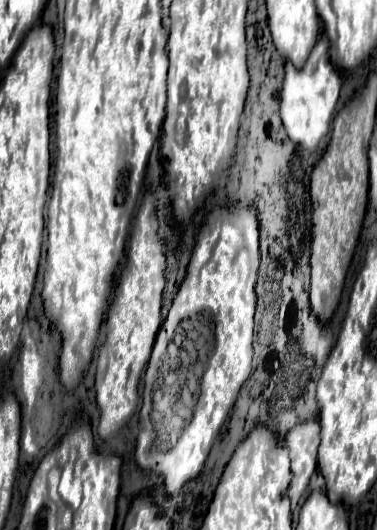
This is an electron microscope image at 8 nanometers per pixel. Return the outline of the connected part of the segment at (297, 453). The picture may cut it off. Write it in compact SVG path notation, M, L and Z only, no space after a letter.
M315 418L295 426L287 434L289 458L291 458L291 474L293 480L285 492L295 508L299 498L309 486L309 478L317 472L317 448L319 448L319 422Z

